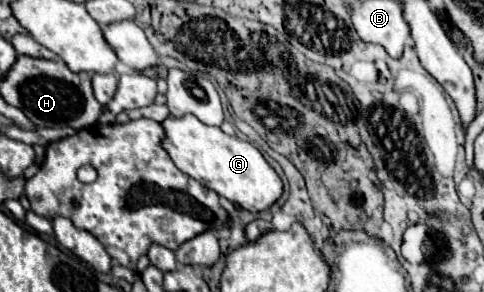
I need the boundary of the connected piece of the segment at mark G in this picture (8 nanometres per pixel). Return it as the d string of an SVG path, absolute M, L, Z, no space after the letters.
M191 114L181 118L169 116L161 122L161 126L165 130L161 144L175 166L229 202L249 212L261 212L281 196L283 184L277 172L267 164L263 154L251 142L239 140L237 136L227 136L219 126L207 126Z

